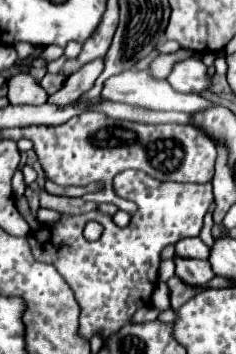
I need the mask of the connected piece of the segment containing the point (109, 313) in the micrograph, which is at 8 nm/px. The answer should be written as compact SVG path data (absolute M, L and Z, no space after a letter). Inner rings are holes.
M125 170L115 176L113 190L127 200L133 200L133 194L141 194L137 200L141 202L139 210L133 214L127 228L115 226L109 216L95 210L81 216L63 216L57 226L43 226L39 232L27 236L35 260L53 264L75 292L81 308L79 334L85 338L91 338L95 332L107 338L127 324L137 308L149 306L157 282L161 250L169 242L199 234L203 216L213 202L211 184L161 182L139 170ZM89 220L103 226L103 234L97 242L87 242L83 238L83 228Z

